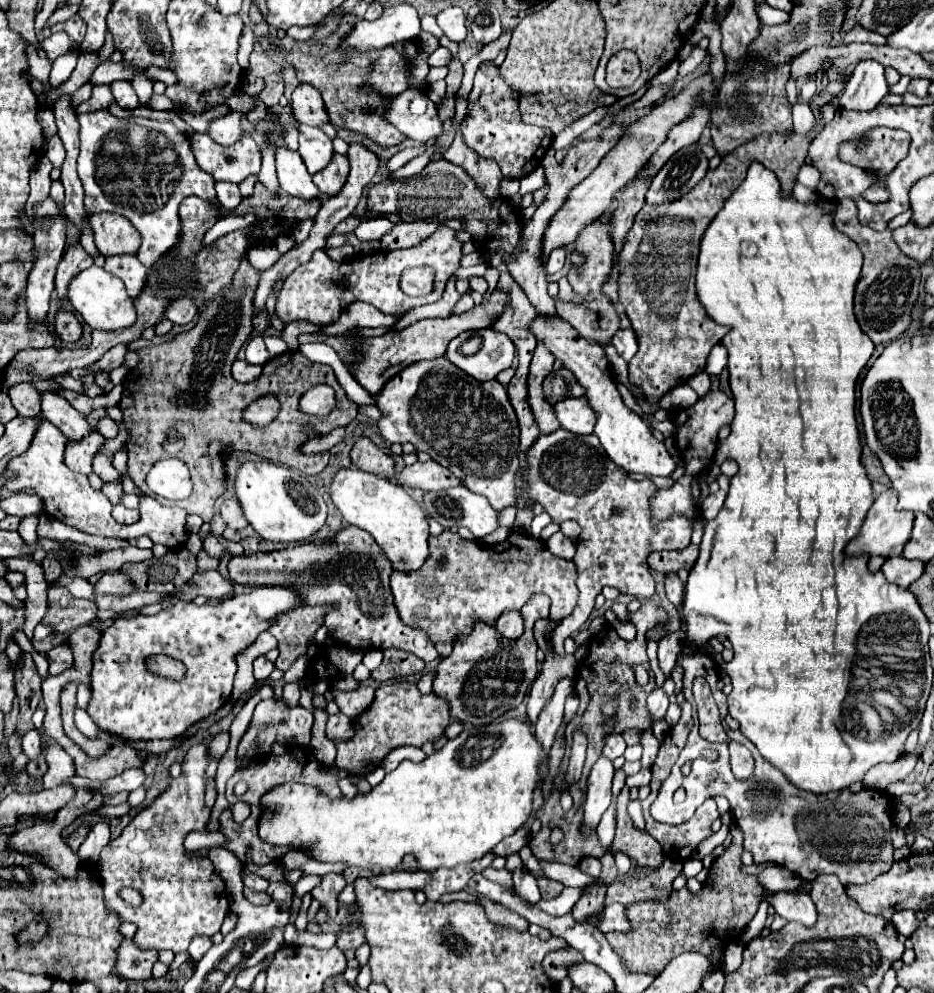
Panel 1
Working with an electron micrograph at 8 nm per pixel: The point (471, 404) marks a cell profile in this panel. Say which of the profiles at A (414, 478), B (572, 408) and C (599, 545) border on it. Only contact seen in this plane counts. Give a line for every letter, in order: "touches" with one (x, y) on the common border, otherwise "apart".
A: touches (449, 469)
B: apart
C: touches (516, 471)

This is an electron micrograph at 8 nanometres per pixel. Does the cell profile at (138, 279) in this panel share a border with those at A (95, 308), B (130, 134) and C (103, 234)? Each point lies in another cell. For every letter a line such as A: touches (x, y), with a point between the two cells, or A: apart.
A: touches (120, 280)
B: touches (140, 261)
C: touches (120, 254)

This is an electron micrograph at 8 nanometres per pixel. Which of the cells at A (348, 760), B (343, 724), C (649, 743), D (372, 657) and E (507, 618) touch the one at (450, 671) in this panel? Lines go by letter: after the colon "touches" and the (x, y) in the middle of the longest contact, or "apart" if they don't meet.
A: touches (447, 701)
B: apart
C: apart
D: apart
E: touches (509, 638)

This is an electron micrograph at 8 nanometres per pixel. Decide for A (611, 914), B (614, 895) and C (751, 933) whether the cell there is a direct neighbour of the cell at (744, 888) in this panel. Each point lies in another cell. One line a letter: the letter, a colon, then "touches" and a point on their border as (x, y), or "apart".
A: touches (627, 919)
B: touches (651, 900)
C: touches (755, 913)

